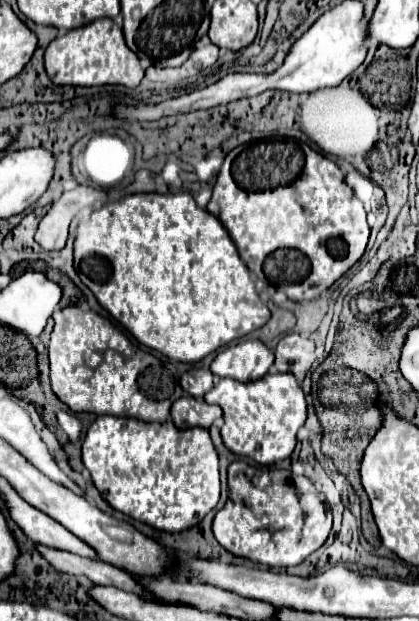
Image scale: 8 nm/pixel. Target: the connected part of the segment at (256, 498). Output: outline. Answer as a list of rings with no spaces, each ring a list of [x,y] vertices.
[[[235,461],[229,466],[229,498],[213,518],[213,534],[217,542],[235,556],[247,558],[251,562],[281,568],[281,566],[297,566],[309,554],[323,546],[331,532],[331,514],[325,502],[325,496],[317,492],[317,488],[305,478],[305,484],[299,486],[291,472],[282,469],[265,469],[252,466],[242,461]]]

